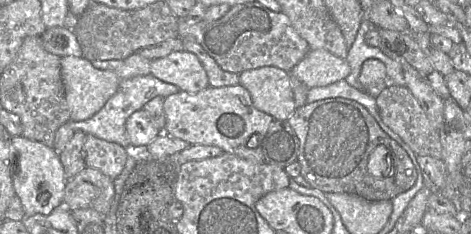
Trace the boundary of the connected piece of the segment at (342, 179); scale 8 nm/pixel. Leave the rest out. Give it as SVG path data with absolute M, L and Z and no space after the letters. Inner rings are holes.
M338 97L306 103L297 107L287 122L299 140L297 162L310 188L323 193L355 194L369 201L391 201L417 180L418 168L408 153L356 101ZM379 145L384 145L393 158L393 174L384 179L372 177L367 170L368 158Z

